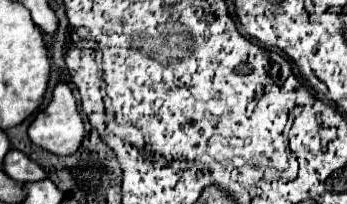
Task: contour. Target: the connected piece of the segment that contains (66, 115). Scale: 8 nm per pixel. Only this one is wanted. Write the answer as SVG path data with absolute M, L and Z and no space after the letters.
M66 83L56 85L56 89L52 93L52 101L48 103L48 109L44 109L36 115L36 119L32 121L32 125L28 129L28 135L34 145L38 145L54 155L74 155L80 149L84 135L86 135L86 129L84 129L84 121L78 113L74 93Z

